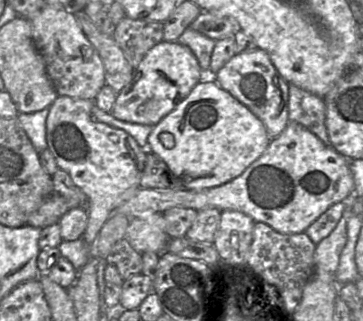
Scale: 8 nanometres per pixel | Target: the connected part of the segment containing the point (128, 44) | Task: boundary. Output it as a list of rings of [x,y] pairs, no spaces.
[[[126,16],[116,25],[113,36],[128,62],[136,69],[146,54],[164,41],[164,23]]]

